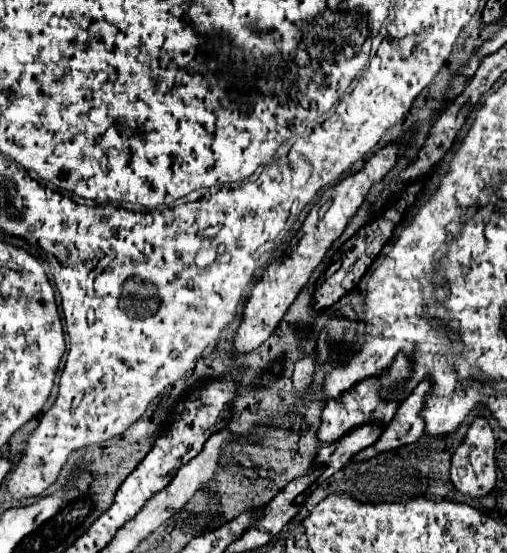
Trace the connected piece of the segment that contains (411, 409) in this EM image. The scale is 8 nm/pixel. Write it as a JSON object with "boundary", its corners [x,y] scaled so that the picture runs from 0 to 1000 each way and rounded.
{"boundary":[[[838,682],[811,707],[811,714],[803,714],[799,725],[787,732],[783,747],[775,750],[775,758],[763,769],[763,776],[755,779],[755,787],[736,805],[716,812],[700,826],[700,834],[716,834],[716,830],[728,830],[751,816],[771,816],[791,805],[822,797],[838,783],[838,761],[830,754],[830,743],[838,736],[838,722],[850,703],[854,703],[854,689],[850,689],[850,682]]]}

